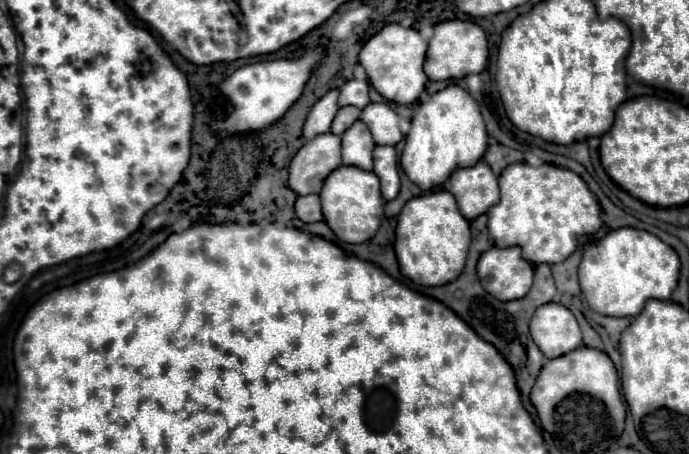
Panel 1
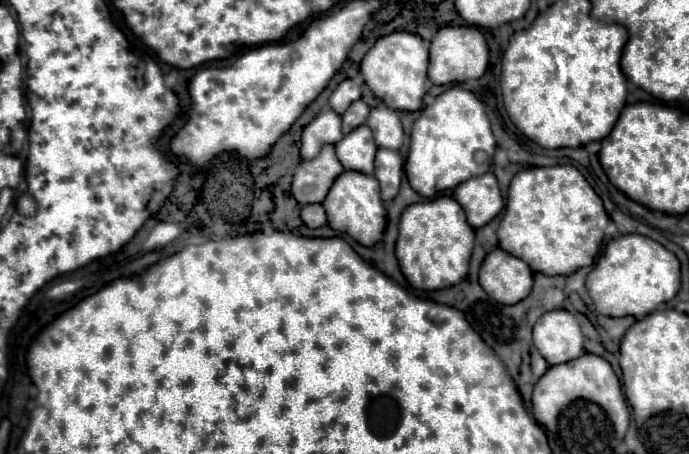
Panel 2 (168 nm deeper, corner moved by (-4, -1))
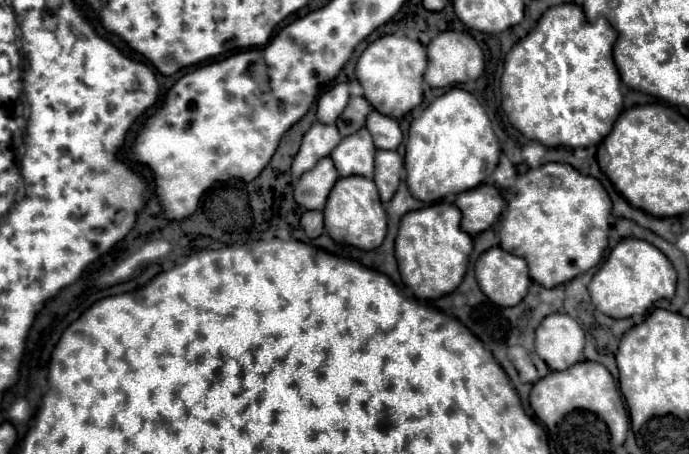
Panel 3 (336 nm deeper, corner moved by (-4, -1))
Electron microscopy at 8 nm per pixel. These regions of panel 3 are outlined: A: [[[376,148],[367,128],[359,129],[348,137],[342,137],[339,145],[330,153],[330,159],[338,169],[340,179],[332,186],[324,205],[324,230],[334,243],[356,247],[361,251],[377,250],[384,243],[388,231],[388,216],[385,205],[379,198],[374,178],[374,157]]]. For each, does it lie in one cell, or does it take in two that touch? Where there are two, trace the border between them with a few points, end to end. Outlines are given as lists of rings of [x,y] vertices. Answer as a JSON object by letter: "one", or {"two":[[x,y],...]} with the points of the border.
{"A":{"two":[[340,177],[360,175],[371,178]]}}

